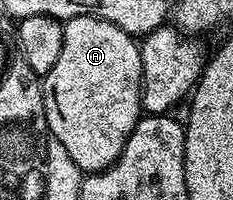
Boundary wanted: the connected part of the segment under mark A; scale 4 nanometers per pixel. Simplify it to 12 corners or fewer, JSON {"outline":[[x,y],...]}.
{"outline":[[64,24],[44,124],[81,173],[106,170],[142,115],[134,37]]}

